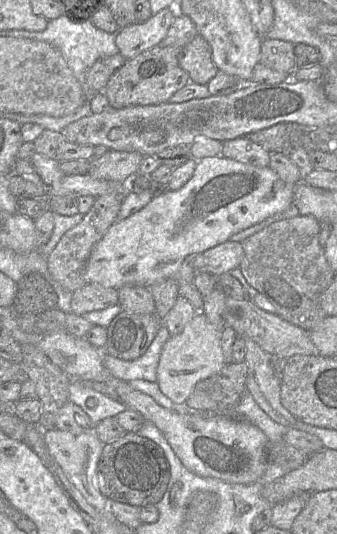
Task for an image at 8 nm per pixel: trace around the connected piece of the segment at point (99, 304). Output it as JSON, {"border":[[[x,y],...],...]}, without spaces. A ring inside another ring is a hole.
{"border":[[[87,283],[71,292],[71,313],[82,316],[84,313],[102,310],[119,301],[119,291],[95,283]]]}

